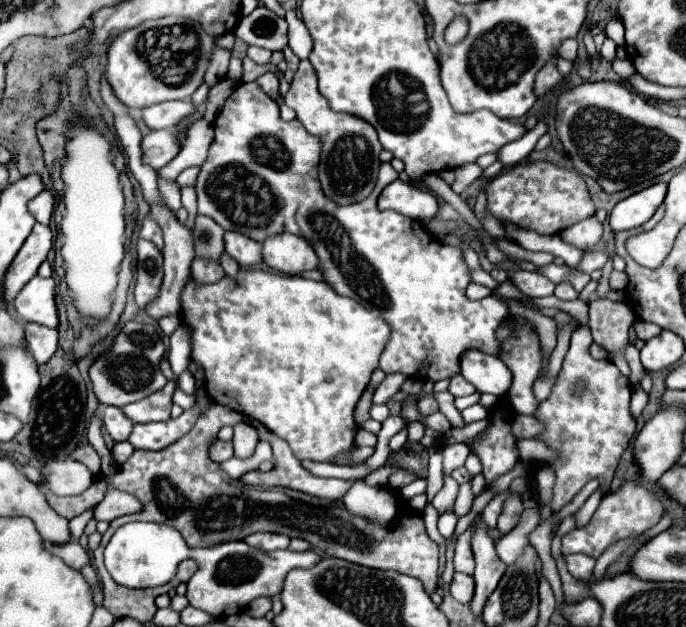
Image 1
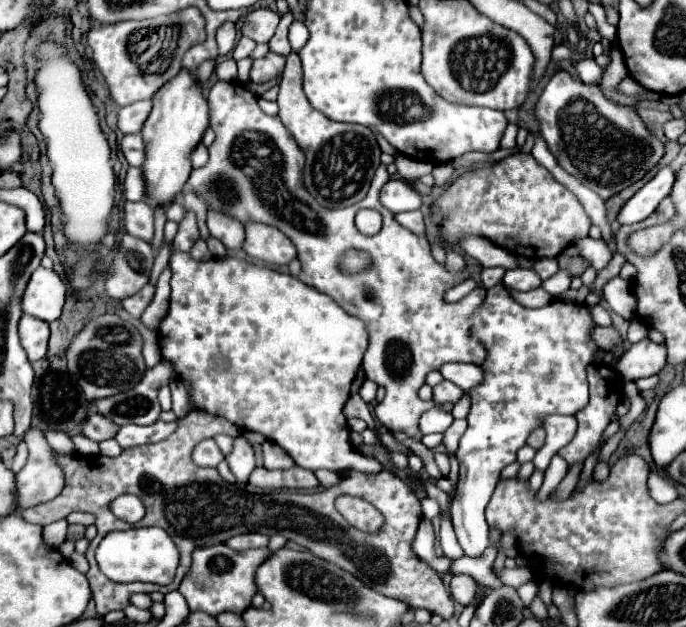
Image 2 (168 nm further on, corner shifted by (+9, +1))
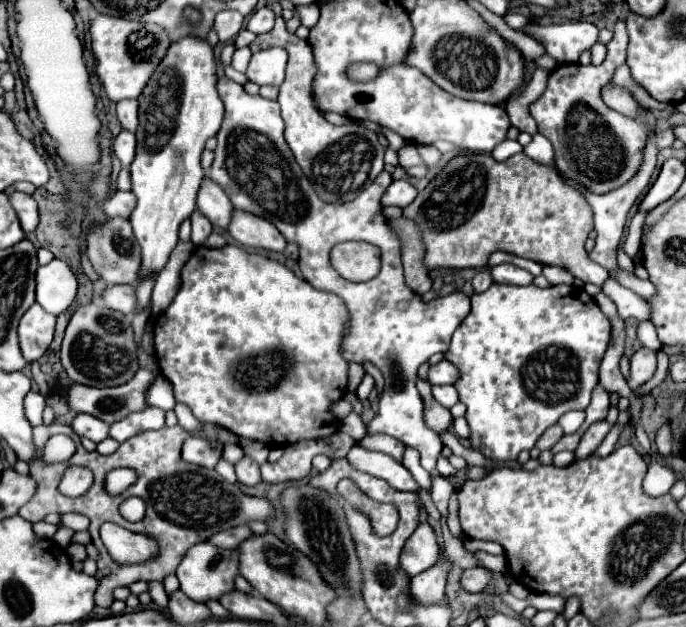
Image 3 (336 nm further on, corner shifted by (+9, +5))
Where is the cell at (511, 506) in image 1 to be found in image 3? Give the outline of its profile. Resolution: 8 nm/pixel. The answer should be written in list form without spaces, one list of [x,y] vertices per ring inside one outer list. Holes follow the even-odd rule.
[[[446,557],[444,565],[422,571],[420,575],[410,579],[408,595],[418,605],[440,605],[445,599],[446,573],[450,569],[450,561]]]

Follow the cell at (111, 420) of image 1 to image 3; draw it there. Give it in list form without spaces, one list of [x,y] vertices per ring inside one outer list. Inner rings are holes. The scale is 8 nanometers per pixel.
[[[80,413],[74,417],[72,421],[72,429],[76,435],[80,437],[86,437],[86,439],[92,439],[94,443],[100,443],[108,437],[108,429],[110,425],[92,417],[92,415],[86,415],[86,413]]]

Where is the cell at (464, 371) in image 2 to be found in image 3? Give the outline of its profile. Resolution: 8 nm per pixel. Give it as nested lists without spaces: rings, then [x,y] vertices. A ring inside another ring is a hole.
[[[440,361],[438,365],[432,365],[430,371],[428,371],[428,383],[430,385],[450,385],[450,383],[456,383],[456,373],[458,369],[450,363],[450,361]]]

